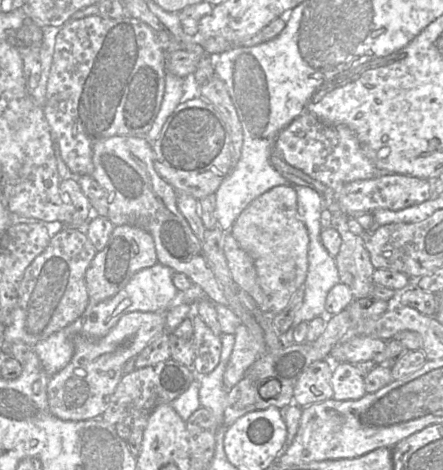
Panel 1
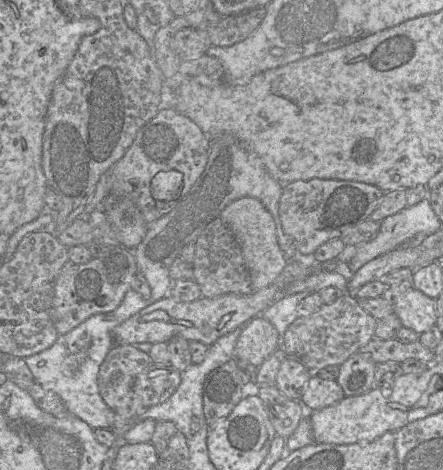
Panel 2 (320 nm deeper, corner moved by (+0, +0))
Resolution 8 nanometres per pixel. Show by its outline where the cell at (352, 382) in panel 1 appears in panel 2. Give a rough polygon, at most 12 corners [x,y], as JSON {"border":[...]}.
{"border":[[313,376],[300,399],[307,411],[337,403],[336,380]]}

